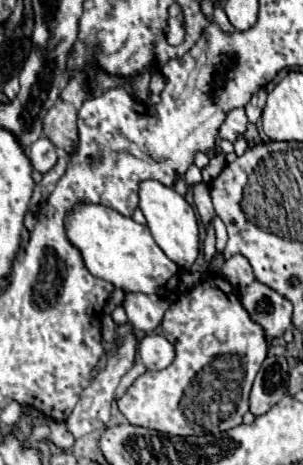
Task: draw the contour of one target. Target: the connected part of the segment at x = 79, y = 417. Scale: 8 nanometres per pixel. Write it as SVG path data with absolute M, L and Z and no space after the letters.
M131 323L117 327L117 333L123 337L123 345L119 347L119 351L115 355L109 355L107 359L107 367L105 371L99 371L97 377L91 381L91 385L81 393L79 403L75 405L73 413L67 417L67 429L73 433L73 437L83 437L95 429L103 429L109 423L109 411L111 411L111 401L115 397L115 389L121 381L121 377L131 369L133 361L135 361L135 353L137 353L137 339L133 337L133 327Z

